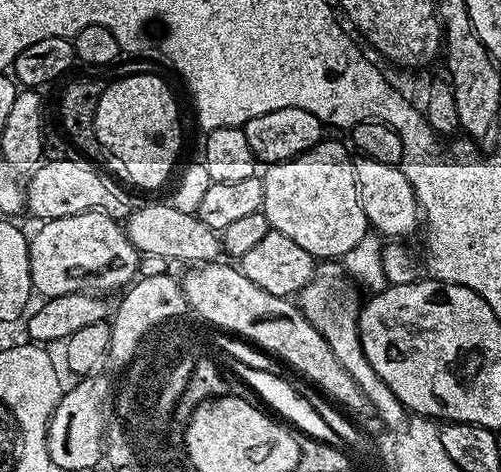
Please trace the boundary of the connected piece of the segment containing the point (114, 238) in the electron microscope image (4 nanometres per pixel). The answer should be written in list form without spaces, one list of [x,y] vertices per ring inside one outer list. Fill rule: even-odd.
[[[82,212],[69,218],[44,220],[38,225],[39,229],[29,236],[29,274],[31,287],[43,298],[59,295],[71,295],[74,292],[90,294],[118,293],[126,289],[136,279],[135,271],[139,268],[141,254],[127,237],[126,227],[120,221],[107,216],[103,212]]]

